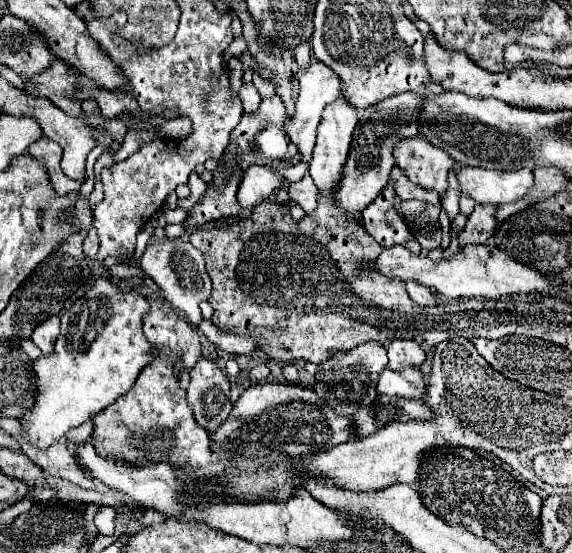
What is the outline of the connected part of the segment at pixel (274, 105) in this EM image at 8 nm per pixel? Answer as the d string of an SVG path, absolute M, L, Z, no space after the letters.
M273 96L273 98L263 98L261 106L255 110L255 112L249 112L249 114L243 114L241 122L235 126L235 130L231 132L231 140L229 140L229 146L223 150L223 156L219 158L219 166L217 170L213 172L213 184L209 184L209 190L205 194L205 200L199 202L195 208L191 208L191 216L187 218L187 224L189 226L195 226L195 224L205 224L205 222L211 222L211 220L219 220L219 218L229 218L229 216L237 216L241 212L241 206L237 202L237 190L239 190L239 184L241 184L241 178L243 178L243 172L245 168L253 166L255 162L259 162L259 146L257 146L257 134L267 128L269 124L275 124L275 126L281 126L285 128L285 118L287 118L287 112L285 112L285 106L281 102L279 96Z

